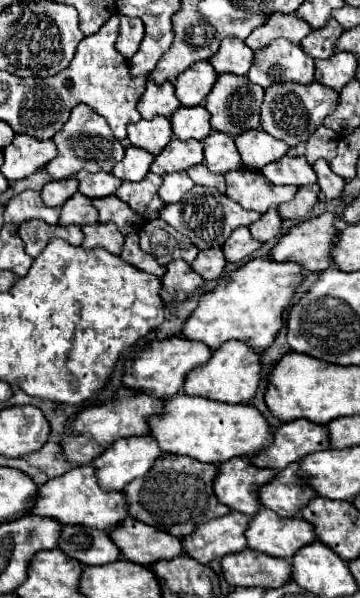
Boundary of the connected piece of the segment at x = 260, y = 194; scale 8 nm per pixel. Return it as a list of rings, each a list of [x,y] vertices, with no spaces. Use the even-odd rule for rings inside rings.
[[[237,169],[227,171],[227,197],[239,203],[243,209],[253,209],[263,215],[263,211],[271,207],[279,207],[285,201],[291,201],[297,193],[293,185],[273,185],[261,171],[253,169]]]

